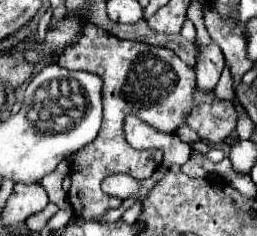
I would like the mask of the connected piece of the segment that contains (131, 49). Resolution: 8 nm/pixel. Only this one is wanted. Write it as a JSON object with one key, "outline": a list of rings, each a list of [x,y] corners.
{"outline":[[[85,25],[83,35],[77,45],[69,47],[61,57],[59,65],[77,71],[91,71],[103,79],[103,127],[97,139],[85,145],[71,157],[71,189],[69,201],[75,215],[81,219],[97,219],[109,207],[115,209],[123,201],[109,197],[101,191],[101,181],[109,173],[129,173],[135,179],[151,177],[161,165],[161,151],[137,151],[123,137],[123,119],[127,115],[137,115],[147,125],[161,133],[177,133],[181,125],[187,125],[189,113],[197,107],[195,103],[195,71],[183,63],[175,51],[159,45],[149,45],[141,41],[125,41],[109,35],[97,25]]]}

